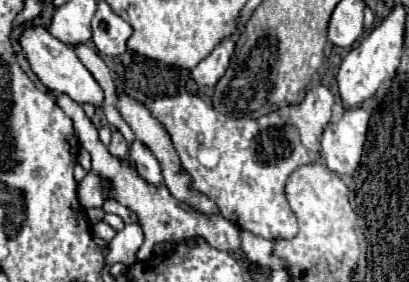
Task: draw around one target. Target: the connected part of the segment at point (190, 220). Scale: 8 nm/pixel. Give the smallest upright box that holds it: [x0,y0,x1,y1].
[56,94,244,260]

